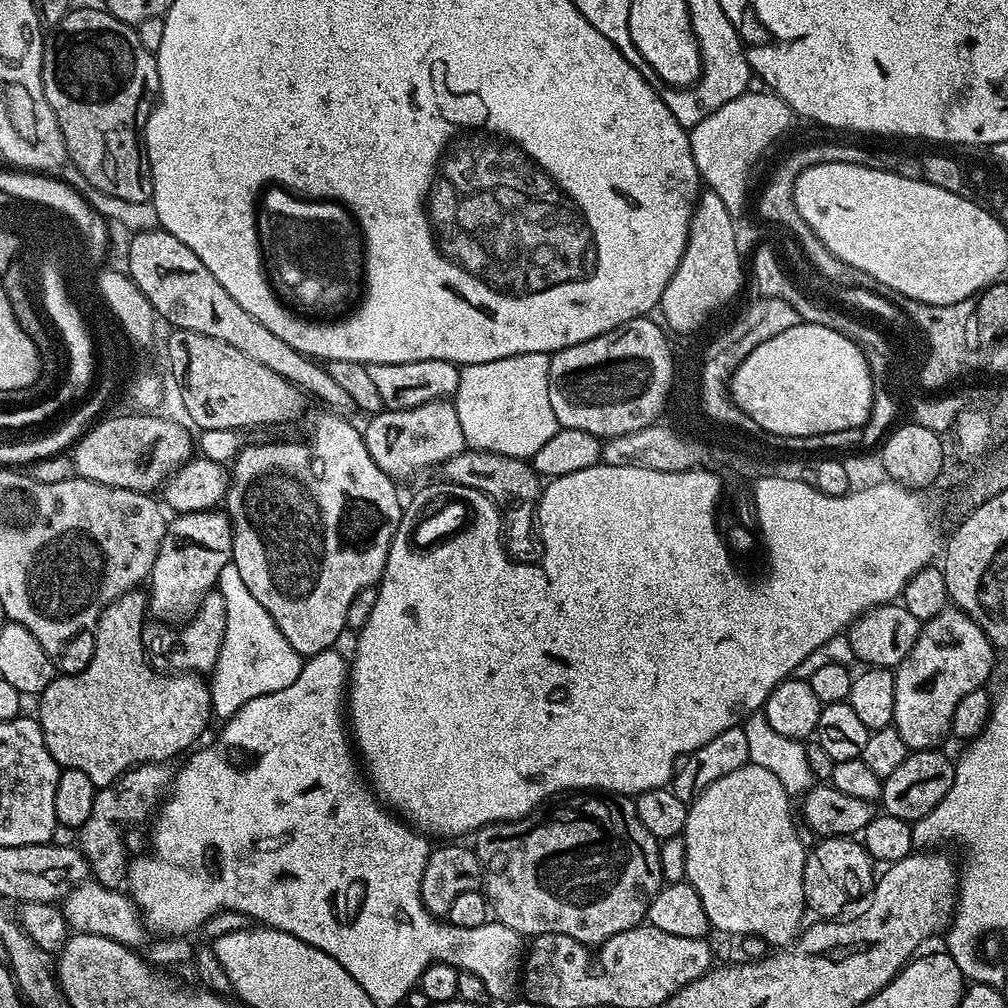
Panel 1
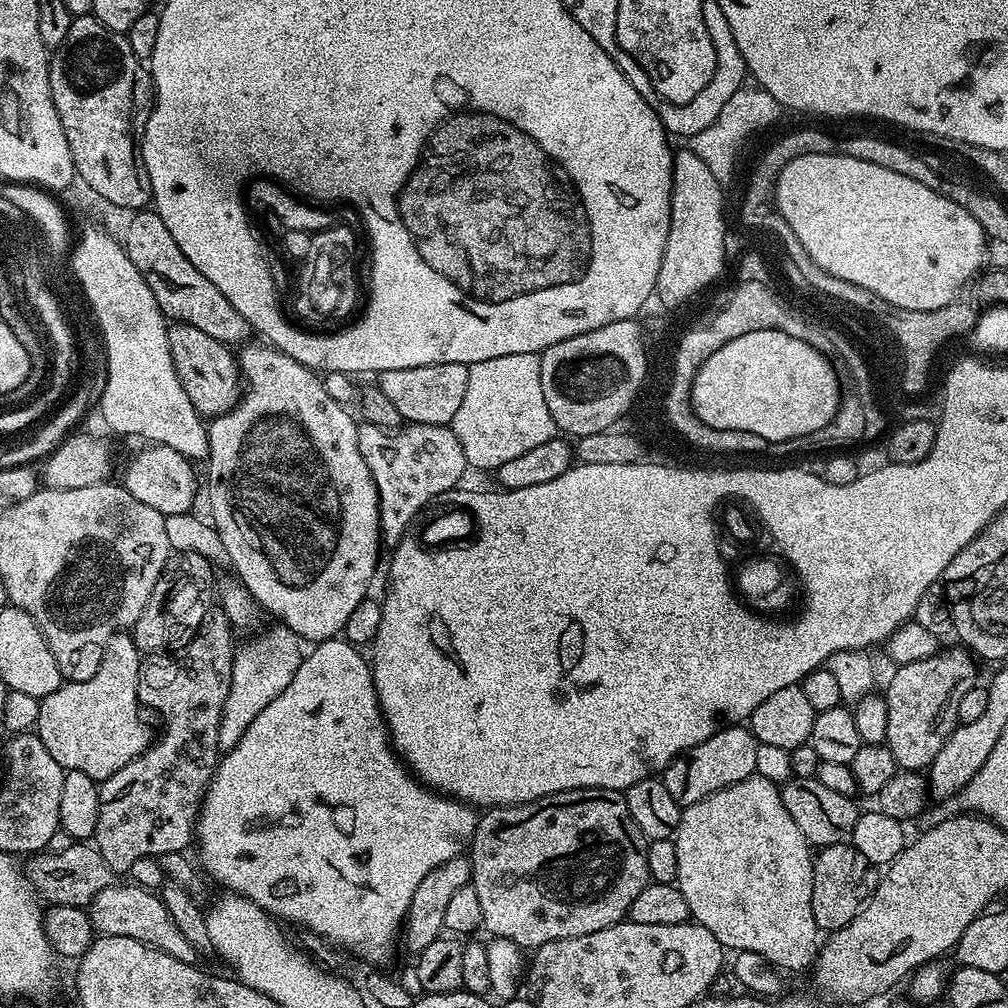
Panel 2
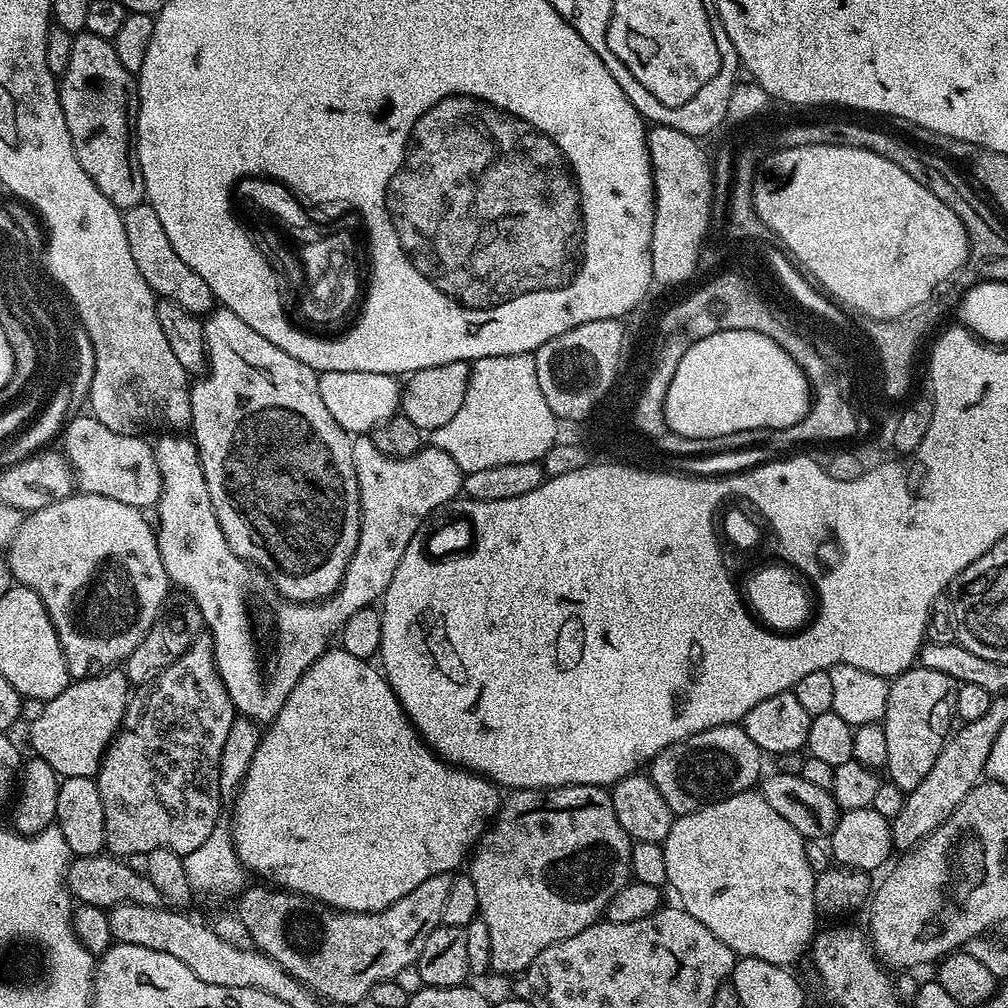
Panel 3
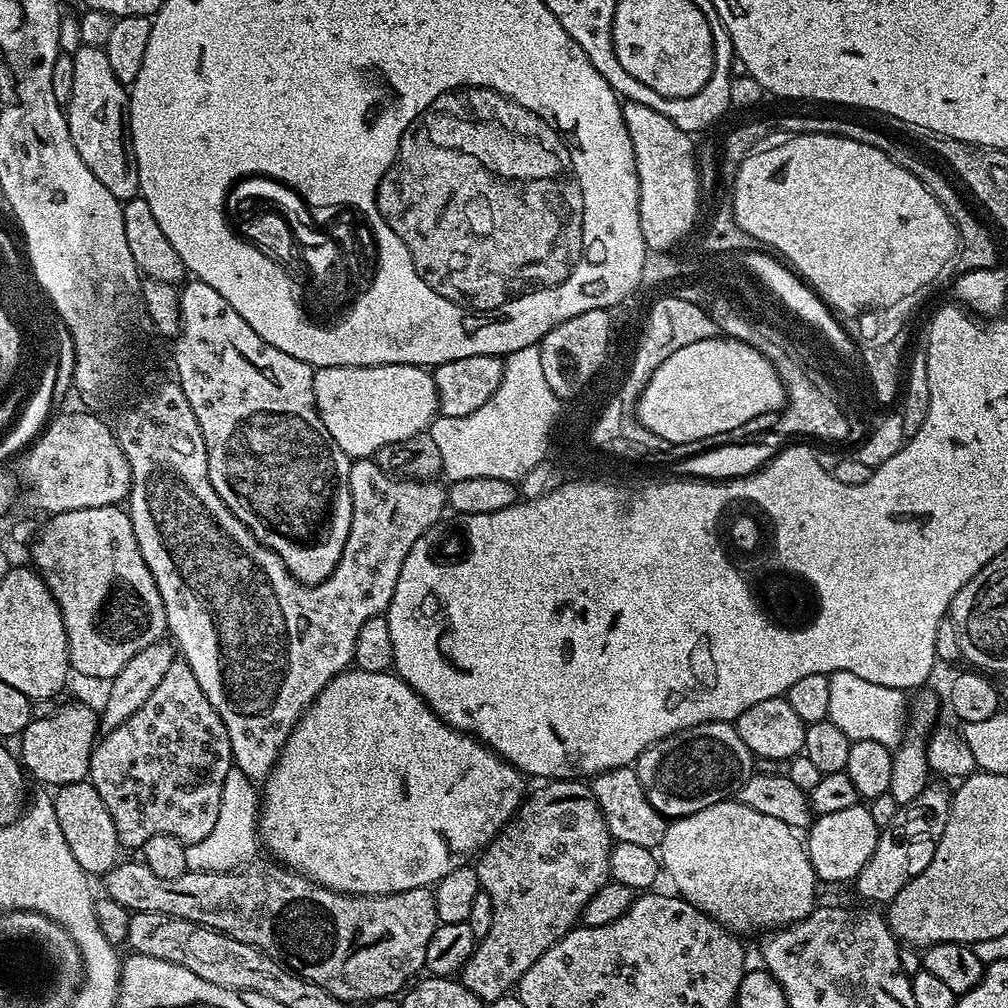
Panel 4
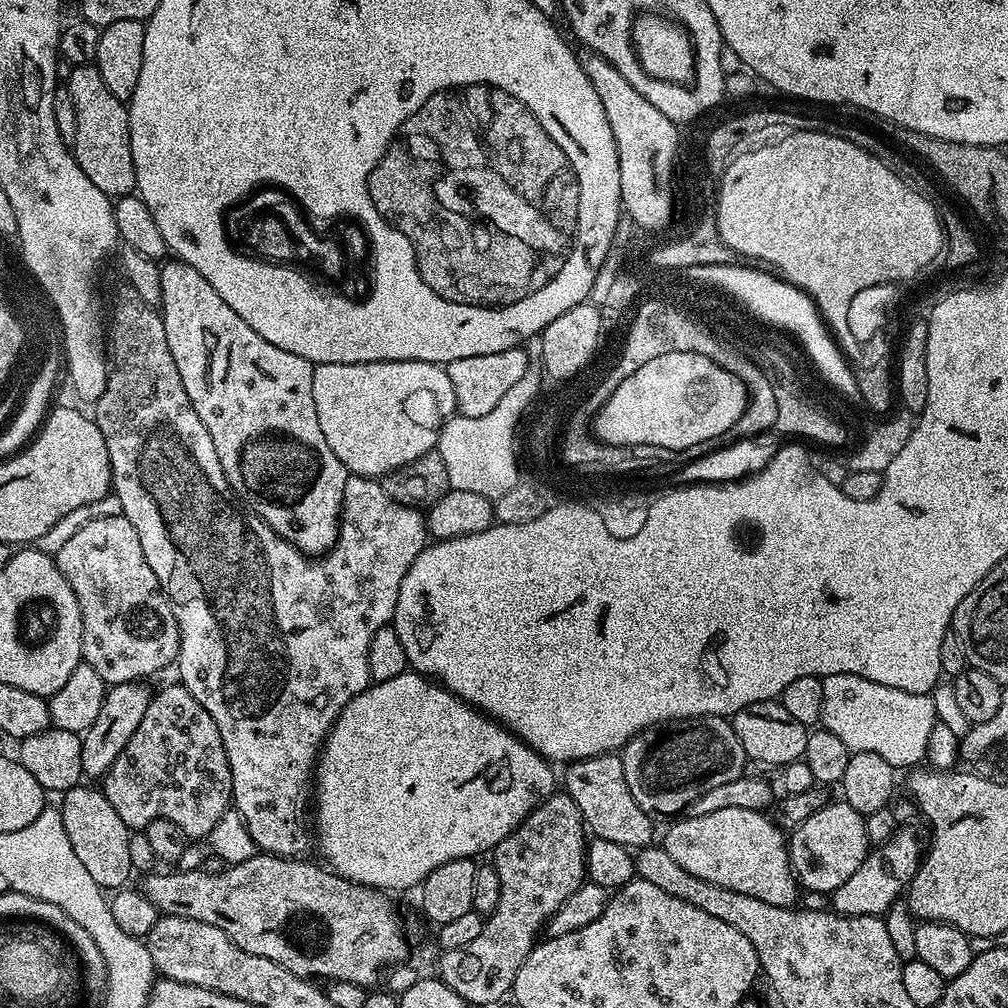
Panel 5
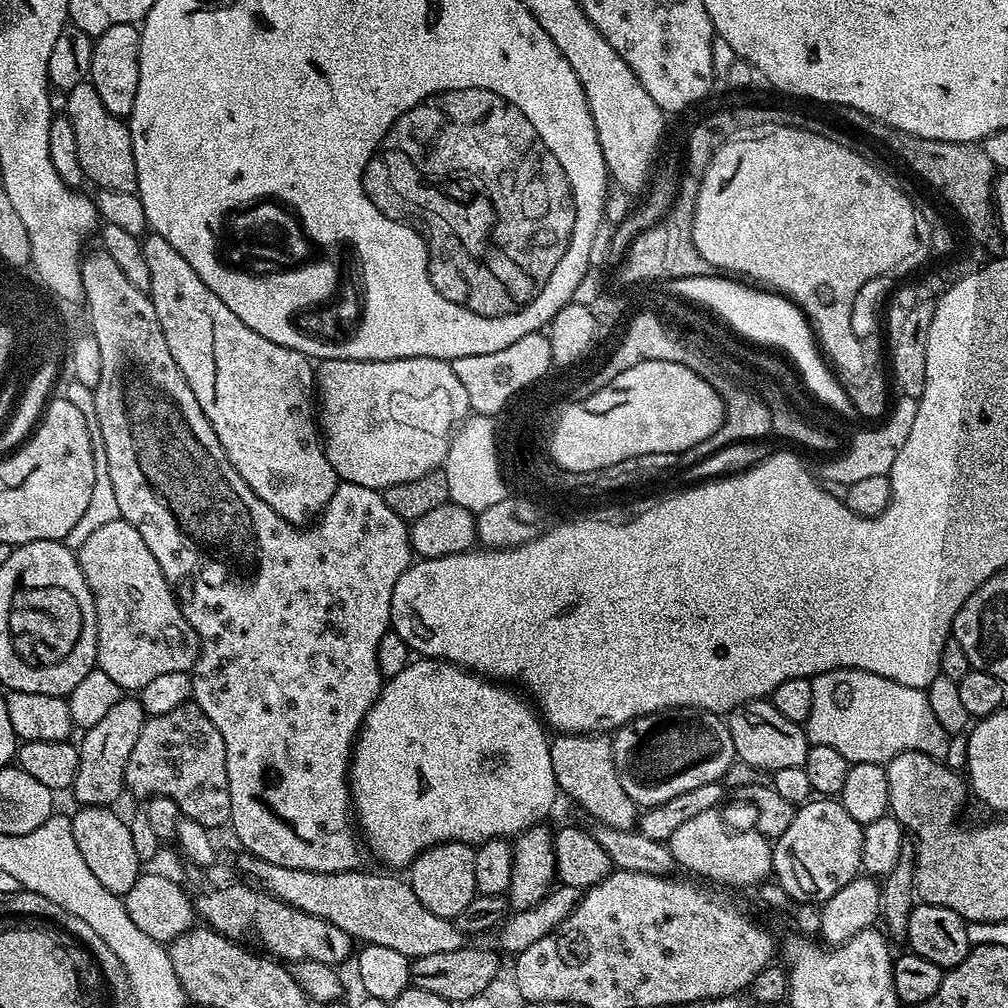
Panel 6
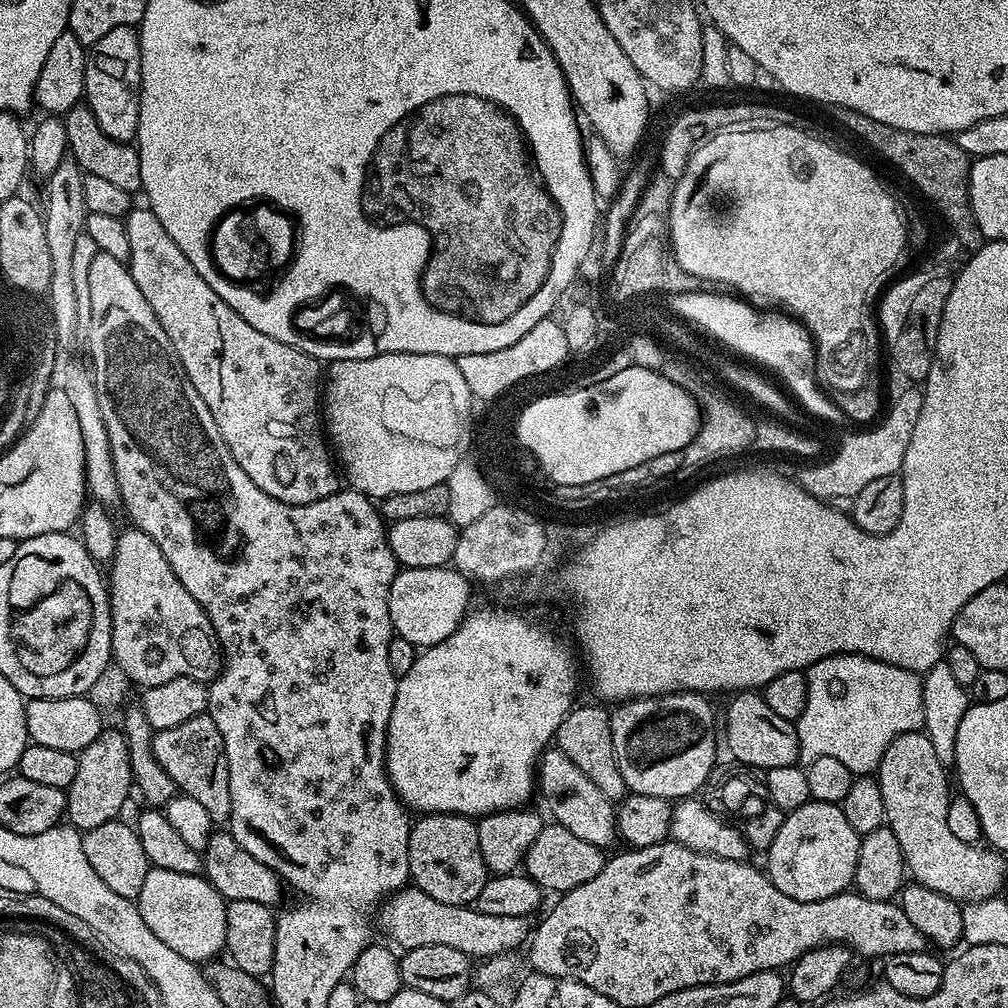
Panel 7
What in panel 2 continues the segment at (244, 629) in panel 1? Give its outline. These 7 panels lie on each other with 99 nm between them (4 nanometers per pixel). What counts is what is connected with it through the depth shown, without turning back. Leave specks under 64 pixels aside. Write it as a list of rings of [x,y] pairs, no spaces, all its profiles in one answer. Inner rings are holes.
[[[283,626],[268,628],[261,636],[248,640],[235,649],[232,658],[232,681],[230,694],[226,694],[226,706],[222,706],[222,722],[218,722],[218,746],[226,753],[246,734],[246,728],[294,678],[302,659],[302,641],[290,629]]]

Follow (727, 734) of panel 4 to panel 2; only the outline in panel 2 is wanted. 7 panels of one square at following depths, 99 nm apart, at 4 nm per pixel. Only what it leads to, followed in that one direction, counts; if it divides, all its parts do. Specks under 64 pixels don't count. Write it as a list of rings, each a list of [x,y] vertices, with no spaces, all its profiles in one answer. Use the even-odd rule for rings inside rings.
[[[747,727],[721,728],[719,732],[706,738],[706,742],[698,742],[698,746],[687,748],[670,761],[662,773],[666,790],[670,790],[674,802],[687,806],[702,802],[702,798],[750,778],[756,770],[757,743],[756,737]]]

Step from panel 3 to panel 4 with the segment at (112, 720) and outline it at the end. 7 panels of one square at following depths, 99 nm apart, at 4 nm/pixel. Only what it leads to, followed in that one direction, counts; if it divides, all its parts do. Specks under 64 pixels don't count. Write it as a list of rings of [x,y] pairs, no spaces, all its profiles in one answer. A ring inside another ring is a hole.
[[[84,704],[57,707],[50,718],[32,720],[18,737],[18,759],[27,775],[44,784],[59,786],[85,779],[92,750],[98,743],[98,712]]]

